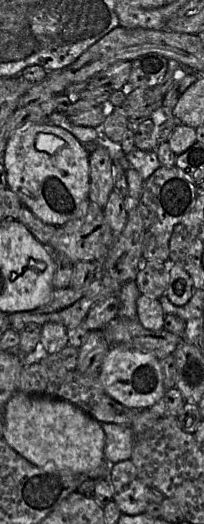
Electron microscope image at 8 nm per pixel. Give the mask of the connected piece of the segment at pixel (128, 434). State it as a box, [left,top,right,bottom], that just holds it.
[101,423,136,464]

